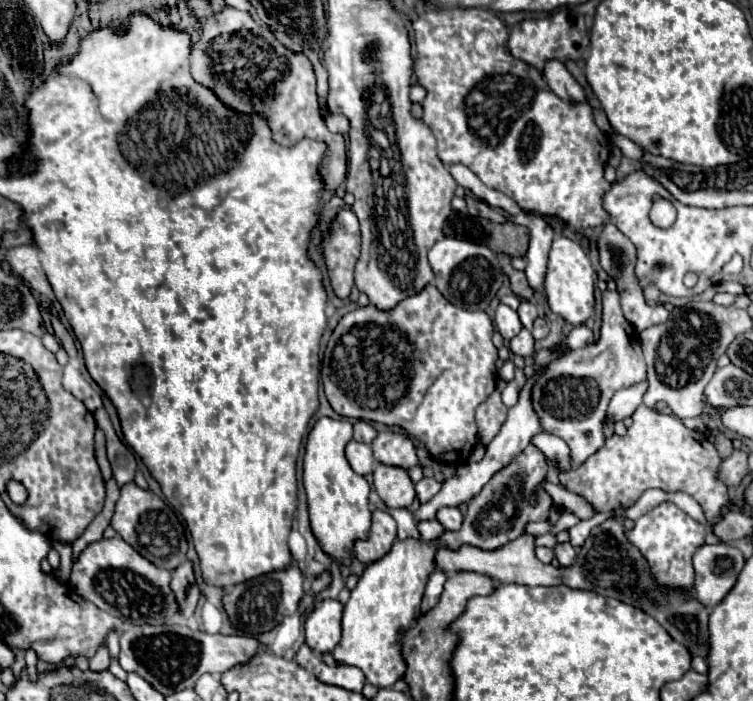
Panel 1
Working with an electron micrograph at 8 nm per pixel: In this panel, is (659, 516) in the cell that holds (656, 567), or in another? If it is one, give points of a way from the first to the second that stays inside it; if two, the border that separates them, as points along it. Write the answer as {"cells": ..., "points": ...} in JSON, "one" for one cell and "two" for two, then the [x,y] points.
{"cells":"one","points":[[660,543]]}

